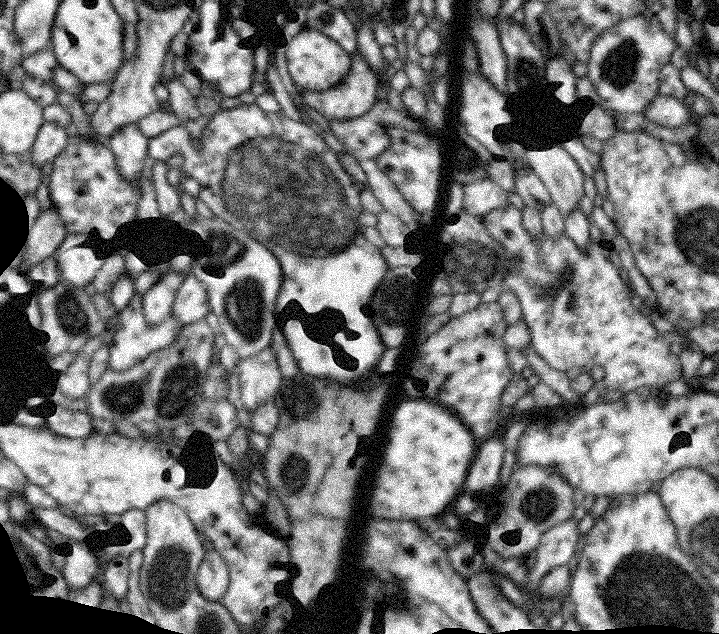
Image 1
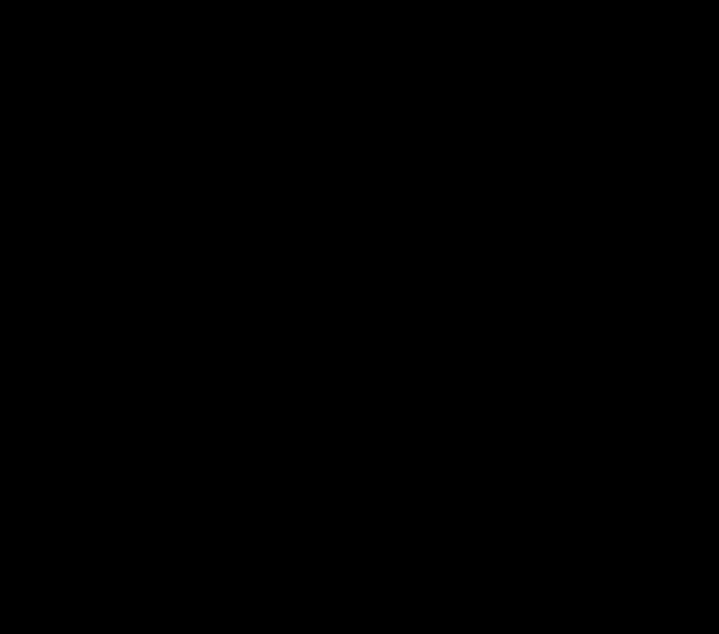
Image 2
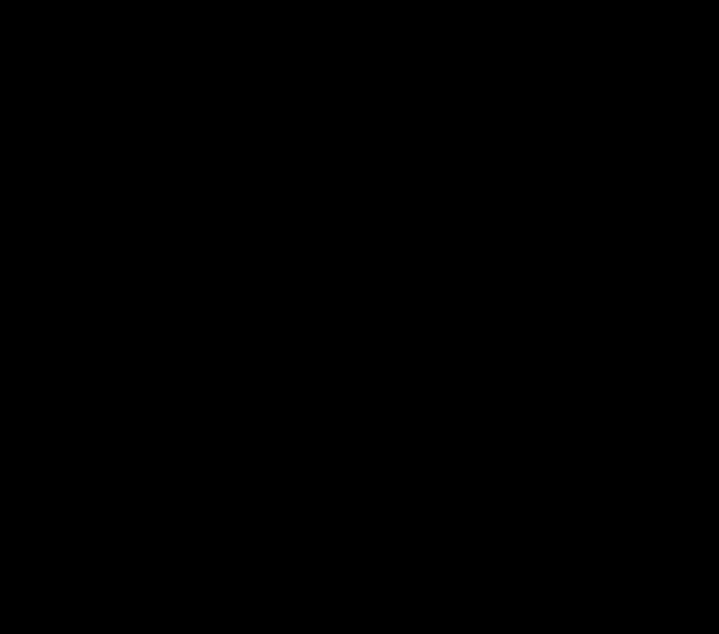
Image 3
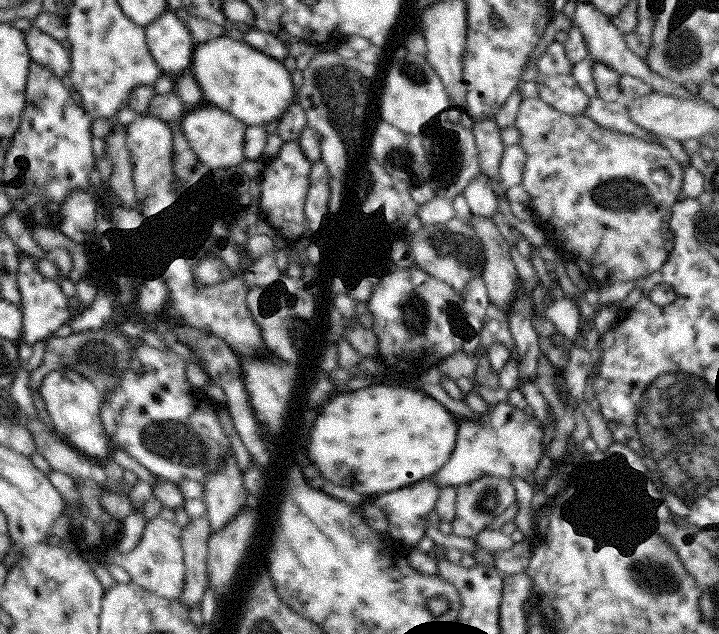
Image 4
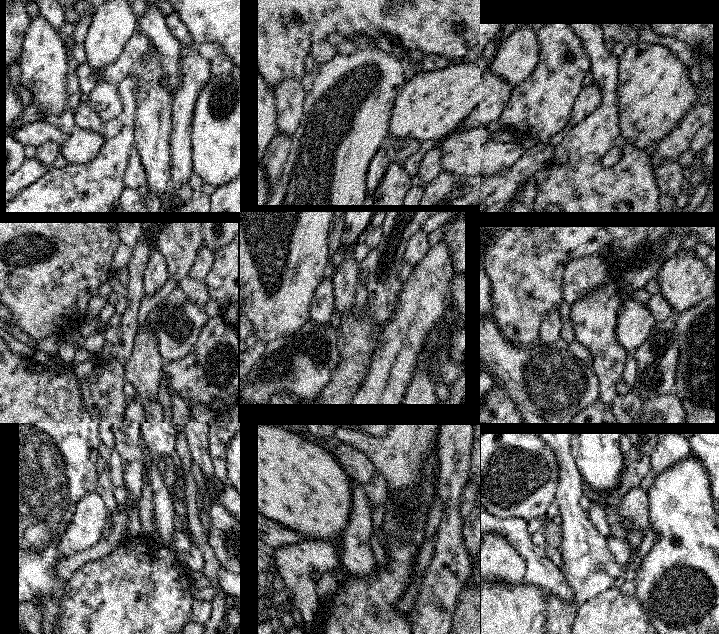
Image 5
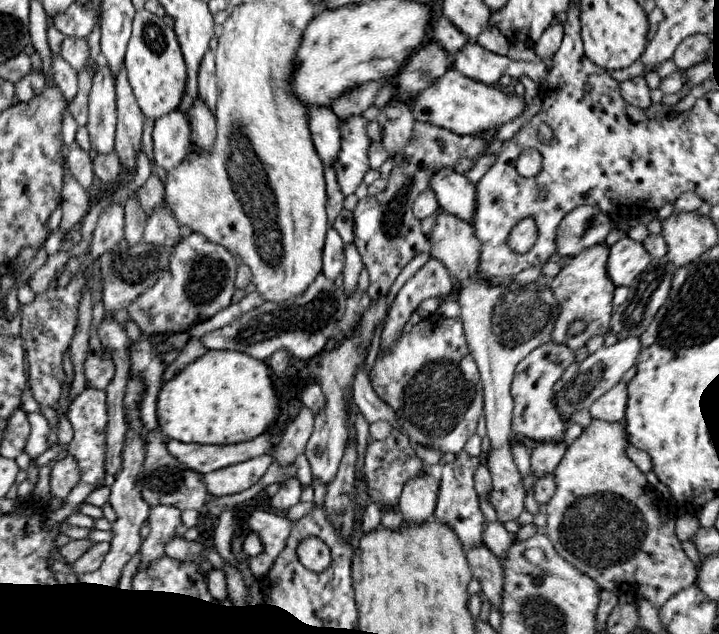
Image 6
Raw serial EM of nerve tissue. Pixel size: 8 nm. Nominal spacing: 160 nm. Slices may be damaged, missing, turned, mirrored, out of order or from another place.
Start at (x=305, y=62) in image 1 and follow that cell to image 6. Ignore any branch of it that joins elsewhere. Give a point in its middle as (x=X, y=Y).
(x=356, y=44)

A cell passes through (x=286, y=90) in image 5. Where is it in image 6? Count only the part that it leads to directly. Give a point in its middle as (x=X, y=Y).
(x=207, y=80)

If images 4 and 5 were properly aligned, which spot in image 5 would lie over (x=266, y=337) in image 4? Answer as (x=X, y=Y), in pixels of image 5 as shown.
(x=385, y=337)

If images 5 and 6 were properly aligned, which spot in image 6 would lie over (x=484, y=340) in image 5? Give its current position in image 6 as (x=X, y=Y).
(x=465, y=263)

